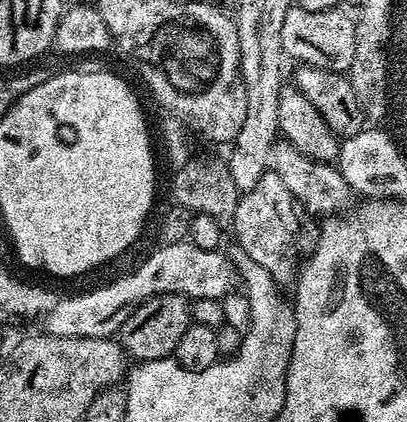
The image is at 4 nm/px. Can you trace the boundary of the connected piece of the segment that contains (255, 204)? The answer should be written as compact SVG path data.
M267 172L260 176L260 180L256 180L256 186L251 190L245 191L239 197L238 207L232 219L232 227L234 226L234 234L237 245L244 248L244 252L248 252L248 256L252 256L252 260L256 260L256 264L260 264L265 271L274 277L275 283L279 287L289 287L295 281L296 271L300 266L300 257L298 258L298 237L302 234L302 222L298 219L300 215L300 207L295 202L292 192L288 192L288 187L284 185L284 180L280 180L280 176L276 176L273 172Z

